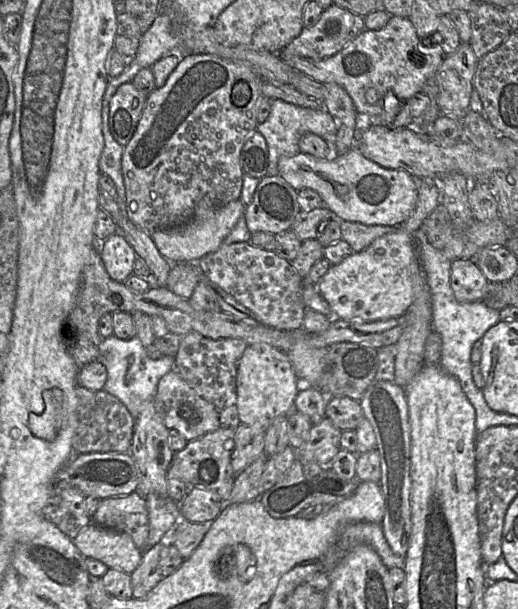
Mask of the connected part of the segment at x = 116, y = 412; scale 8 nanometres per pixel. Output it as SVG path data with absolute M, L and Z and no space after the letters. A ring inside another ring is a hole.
M78 385L76 393L78 423L72 438L74 452L80 454L129 452L135 419L126 406L117 397L104 390L92 391Z

